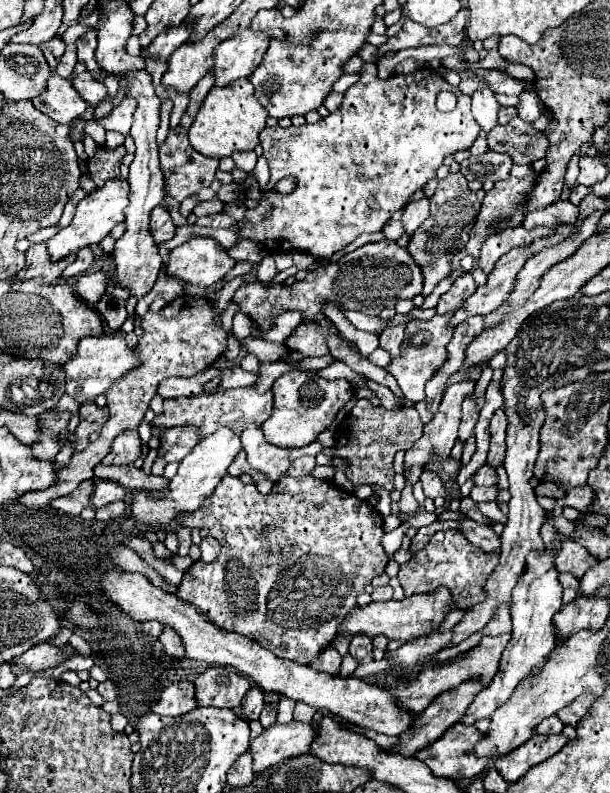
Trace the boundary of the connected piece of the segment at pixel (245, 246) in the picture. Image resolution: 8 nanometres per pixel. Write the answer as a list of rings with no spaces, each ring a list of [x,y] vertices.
[[[239,237],[237,245],[233,249],[227,251],[229,257],[233,257],[235,261],[251,261],[251,263],[261,263],[261,259],[267,255],[267,249],[263,253],[263,245],[255,245],[253,241],[247,241],[243,237]]]

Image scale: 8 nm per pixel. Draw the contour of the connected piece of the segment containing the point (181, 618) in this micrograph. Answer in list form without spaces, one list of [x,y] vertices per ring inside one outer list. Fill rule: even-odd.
[[[107,571],[101,579],[101,589],[107,599],[111,599],[115,605],[119,605],[127,615],[131,615],[137,621],[149,621],[157,619],[159,623],[171,625],[183,639],[185,655],[195,661],[205,661],[209,665],[231,665],[245,677],[249,677],[259,689],[265,693],[279,693],[293,701],[303,701],[315,709],[329,711],[337,717],[343,717],[359,727],[373,729],[383,735],[401,735],[405,733],[411,723],[413,715],[409,711],[403,711],[387,697],[387,689],[379,685],[371,685],[367,681],[355,679],[355,677],[333,677],[321,671],[311,669],[309,665],[299,665],[295,661],[283,661],[271,651],[263,649],[257,641],[243,637],[239,633],[229,633],[213,623],[205,615],[201,615],[193,605],[181,601],[177,595],[169,595],[161,591],[159,587],[151,585],[141,573],[127,573],[127,571]]]

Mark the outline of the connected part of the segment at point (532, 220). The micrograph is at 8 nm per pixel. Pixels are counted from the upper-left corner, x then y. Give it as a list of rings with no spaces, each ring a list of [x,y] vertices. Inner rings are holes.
[[[557,201],[545,209],[537,209],[533,213],[529,213],[523,221],[523,227],[525,229],[533,229],[537,225],[543,225],[543,227],[551,227],[555,229],[555,225],[575,225],[579,217],[579,207],[569,203],[569,201]]]

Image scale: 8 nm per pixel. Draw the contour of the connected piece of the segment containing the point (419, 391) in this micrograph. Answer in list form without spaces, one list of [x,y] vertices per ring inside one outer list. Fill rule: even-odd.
[[[453,313],[447,315],[435,315],[429,321],[411,321],[405,329],[405,339],[401,345],[401,353],[397,359],[391,359],[387,367],[383,367],[389,375],[393,375],[403,391],[405,401],[417,403],[425,399],[425,383],[435,375],[435,371],[445,363],[447,359],[447,343],[453,337],[453,329],[449,327]]]

